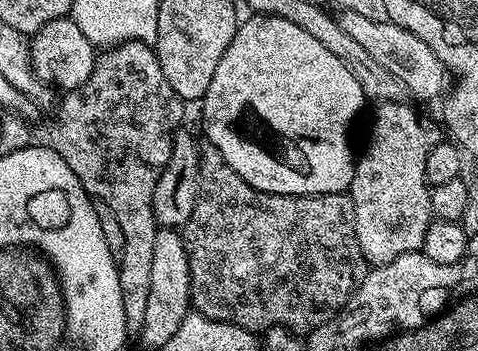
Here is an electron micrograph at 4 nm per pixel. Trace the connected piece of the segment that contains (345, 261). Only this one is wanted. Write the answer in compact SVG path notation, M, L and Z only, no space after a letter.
M203 140L201 142L200 148L198 150L198 158L200 159L200 173L198 175L198 202L196 207L192 211L192 215L188 219L188 223L181 230L182 239L186 242L186 254L188 255L188 271L190 272L190 304L192 306L193 312L204 315L208 319L213 321L223 321L229 325L235 325L241 329L247 329L249 333L255 335L261 334L267 329L276 327L277 325L283 325L284 328L289 329L291 333L295 335L308 335L316 327L320 327L325 321L332 320L339 311L343 309L346 305L346 300L349 299L350 294L356 292L360 287L360 283L364 278L366 278L368 272L368 262L364 251L360 251L360 243L356 239L356 223L354 222L354 204L350 198L349 192L344 193L307 193L305 195L299 195L297 193L265 193L260 191L256 187L252 187L246 182L243 177L236 175L236 171L232 171L232 167L226 165L226 160L224 155L220 155L220 151L216 151L216 147L212 142L208 140Z

